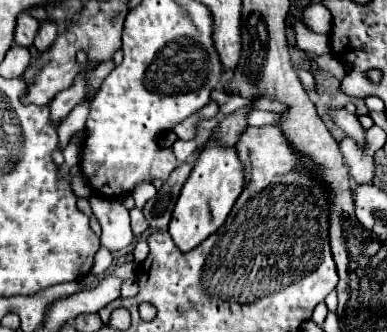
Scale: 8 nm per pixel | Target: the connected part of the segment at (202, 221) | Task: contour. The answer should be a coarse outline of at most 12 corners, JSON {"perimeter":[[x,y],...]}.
{"perimeter":[[235,146],[201,148],[169,234],[181,252],[223,226],[243,190]]}

